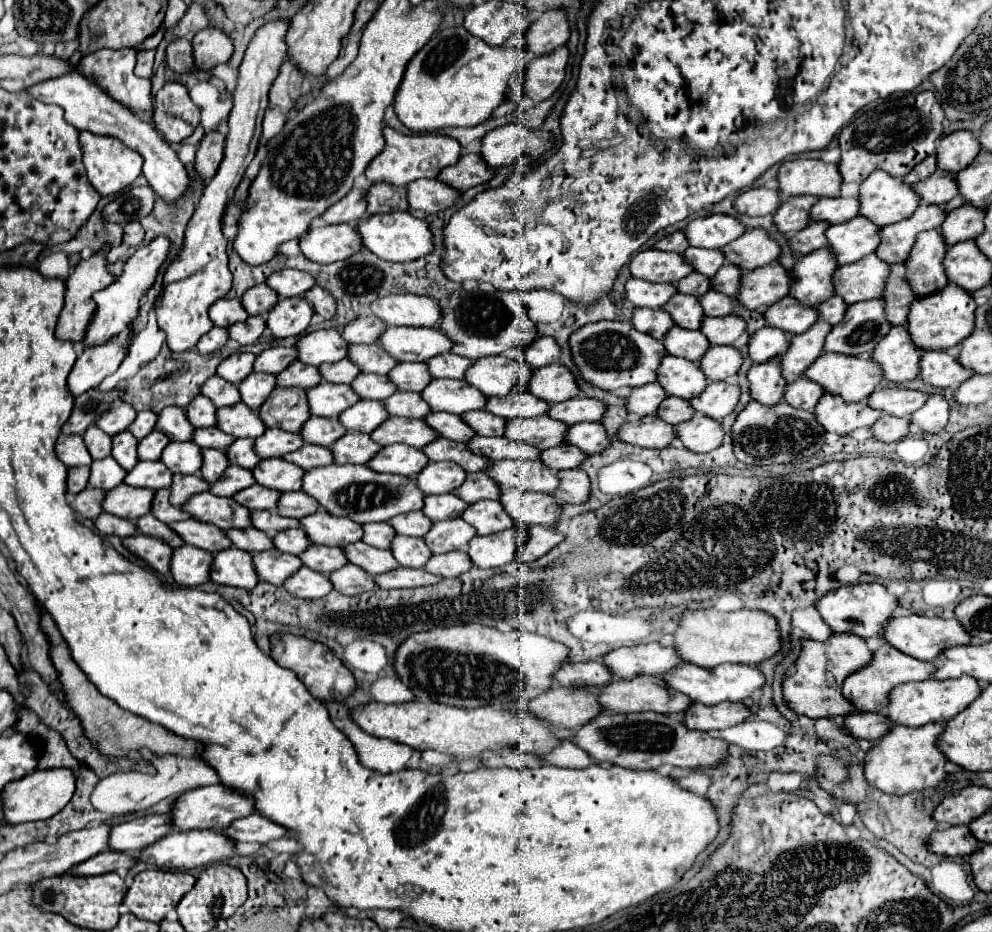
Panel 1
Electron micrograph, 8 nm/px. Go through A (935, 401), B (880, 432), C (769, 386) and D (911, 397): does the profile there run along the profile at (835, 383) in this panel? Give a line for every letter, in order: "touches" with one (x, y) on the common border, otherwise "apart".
A: apart
B: apart
C: apart
D: touches (872, 392)

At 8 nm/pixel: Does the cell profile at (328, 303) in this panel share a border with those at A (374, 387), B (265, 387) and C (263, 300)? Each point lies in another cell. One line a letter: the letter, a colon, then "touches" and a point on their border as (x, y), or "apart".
A: apart
B: apart
C: apart

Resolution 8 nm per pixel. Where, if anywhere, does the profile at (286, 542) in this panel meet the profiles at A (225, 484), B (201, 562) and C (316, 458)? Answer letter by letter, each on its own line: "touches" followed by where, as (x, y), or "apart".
A: apart
B: apart
C: apart

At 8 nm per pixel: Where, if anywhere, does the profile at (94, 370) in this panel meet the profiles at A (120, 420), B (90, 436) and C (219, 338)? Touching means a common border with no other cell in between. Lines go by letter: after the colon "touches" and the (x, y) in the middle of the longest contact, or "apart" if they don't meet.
A: apart
B: apart
C: apart

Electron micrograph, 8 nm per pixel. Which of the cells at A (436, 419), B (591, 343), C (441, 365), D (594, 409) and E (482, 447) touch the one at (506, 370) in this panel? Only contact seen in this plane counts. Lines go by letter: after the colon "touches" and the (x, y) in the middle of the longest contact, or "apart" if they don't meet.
A: apart
B: apart
C: touches (468, 369)
D: apart
E: apart

